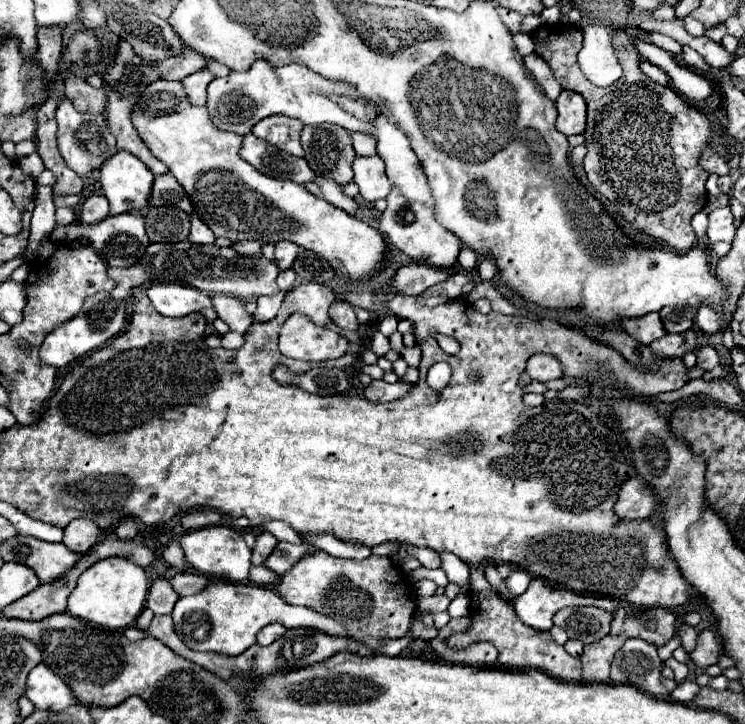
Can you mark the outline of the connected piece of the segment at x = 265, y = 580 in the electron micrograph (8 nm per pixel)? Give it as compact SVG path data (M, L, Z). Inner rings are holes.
M252 566L250 568L250 582L252 584L262 584L262 586L270 586L270 584L276 584L278 582L278 574L276 572L272 572L270 568L266 568L266 566Z

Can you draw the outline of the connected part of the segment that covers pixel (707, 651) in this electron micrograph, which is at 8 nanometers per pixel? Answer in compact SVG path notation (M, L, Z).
M702 630L698 636L698 646L690 654L690 658L696 666L706 668L706 666L716 664L722 652L724 652L724 644L722 644L720 634L716 634L712 630Z

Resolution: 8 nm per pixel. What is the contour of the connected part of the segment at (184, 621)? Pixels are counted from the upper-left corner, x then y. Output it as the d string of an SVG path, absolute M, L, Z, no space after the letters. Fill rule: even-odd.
M212 580L202 592L184 596L176 602L174 612L174 630L184 640L184 644L196 652L218 652L226 656L238 656L256 644L256 636L262 626L280 622L286 628L312 628L328 636L346 636L350 632L346 626L338 624L334 618L318 614L304 606L286 604L276 592L262 586L234 584L224 580Z

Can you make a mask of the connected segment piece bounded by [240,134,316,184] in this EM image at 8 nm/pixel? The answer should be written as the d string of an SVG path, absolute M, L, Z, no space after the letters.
M254 134L244 136L244 144L240 148L240 156L252 164L256 170L260 170L266 176L272 178L288 178L298 184L314 182L316 174L310 170L304 158L296 158L260 138Z

